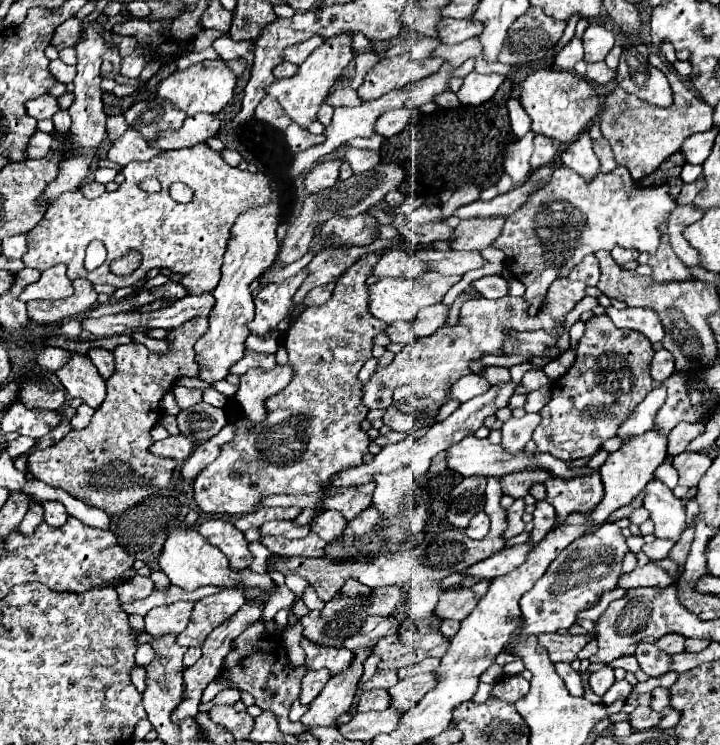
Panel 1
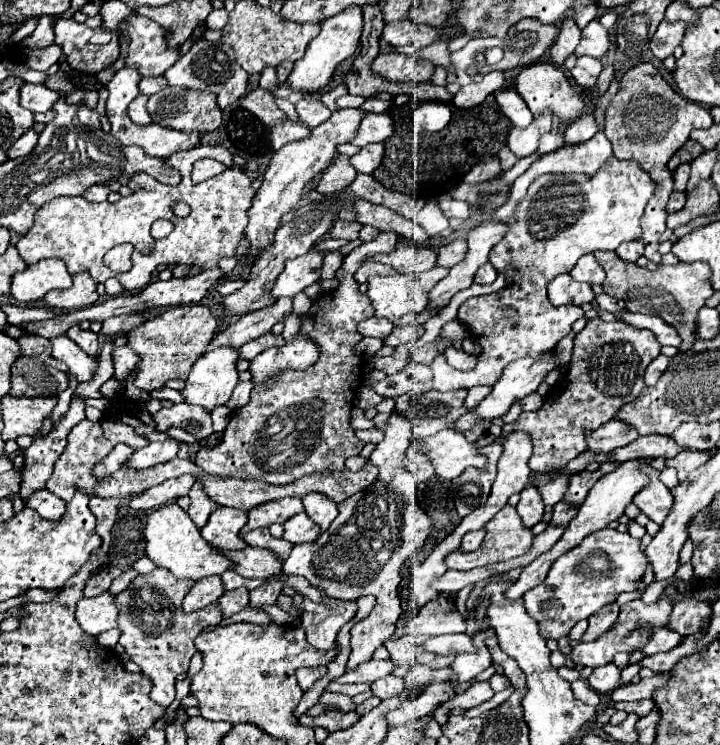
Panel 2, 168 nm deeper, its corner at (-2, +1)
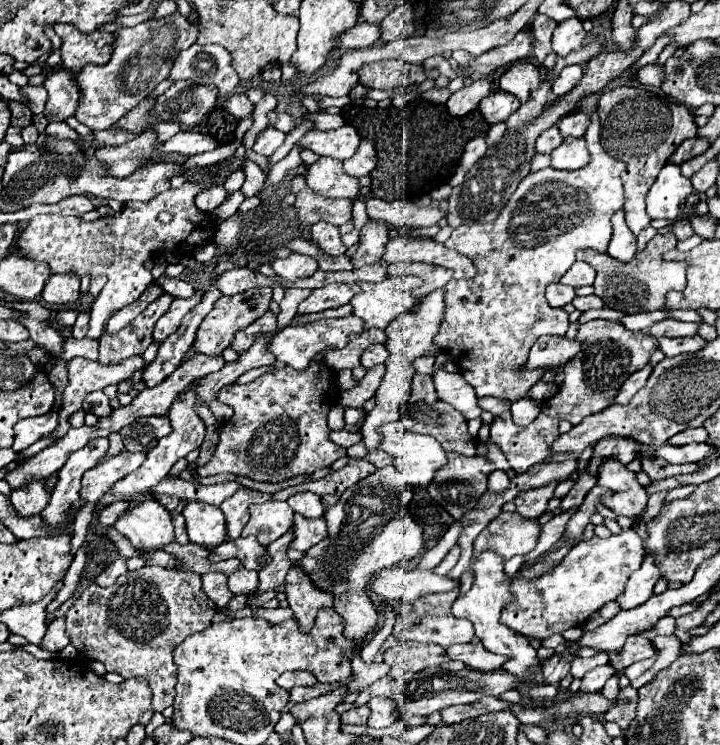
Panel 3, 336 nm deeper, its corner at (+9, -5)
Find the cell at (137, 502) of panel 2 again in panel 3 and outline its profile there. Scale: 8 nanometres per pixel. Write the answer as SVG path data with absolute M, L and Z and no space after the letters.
M115 501L111 505L107 505L105 509L101 509L99 513L99 523L101 525L113 525L115 519L119 519L123 513L127 513L133 505L129 501Z

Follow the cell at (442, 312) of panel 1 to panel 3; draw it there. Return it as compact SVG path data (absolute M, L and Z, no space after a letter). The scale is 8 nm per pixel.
M375 343L373 347L369 347L365 351L365 355L361 355L361 365L365 369L371 369L379 363L385 363L385 359L389 357L389 351L387 351L387 345L385 343Z

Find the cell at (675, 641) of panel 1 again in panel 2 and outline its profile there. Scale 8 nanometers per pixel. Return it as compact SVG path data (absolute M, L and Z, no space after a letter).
M666 627L652 629L652 633L648 633L648 641L646 641L642 653L644 653L644 657L650 657L650 655L656 655L656 653L670 651L678 643L680 643L680 635L678 633L666 629Z

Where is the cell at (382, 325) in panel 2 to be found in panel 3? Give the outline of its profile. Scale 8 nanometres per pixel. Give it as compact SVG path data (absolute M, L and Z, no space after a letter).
M355 315L343 317L343 319L323 319L323 321L313 321L303 327L285 327L277 331L277 335L269 343L269 353L273 353L277 359L287 363L293 369L305 369L313 355L317 355L323 349L341 349L349 343L349 335L361 333L363 331L363 321Z

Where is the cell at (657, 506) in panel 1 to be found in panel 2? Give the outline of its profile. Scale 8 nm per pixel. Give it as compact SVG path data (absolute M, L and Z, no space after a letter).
M646 465L644 469L640 469L642 473L646 473L650 477L648 485L644 485L644 489L640 489L640 493L636 493L636 497L632 499L632 503L644 513L648 515L652 521L656 521L658 525L664 523L666 515L672 509L672 493L670 489L658 479L658 471L652 469L650 465Z

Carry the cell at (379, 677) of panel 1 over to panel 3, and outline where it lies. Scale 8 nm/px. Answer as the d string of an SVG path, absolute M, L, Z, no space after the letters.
M371 697L367 705L371 707L371 715L369 715L369 721L367 721L369 727L383 729L383 727L389 727L395 721L393 719L393 707L395 707L393 699L389 699L389 697Z

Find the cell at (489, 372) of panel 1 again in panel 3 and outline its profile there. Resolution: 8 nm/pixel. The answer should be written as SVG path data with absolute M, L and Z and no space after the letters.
M597 111L587 115L591 123L585 141L591 161L585 169L557 173L547 167L527 175L493 223L457 227L445 241L445 247L473 261L477 277L445 285L445 317L435 343L451 355L477 397L493 395L517 401L527 397L529 387L541 379L541 371L523 377L515 377L513 371L525 363L531 345L541 335L565 335L569 327L569 315L562 308L549 307L545 287L569 271L577 251L607 251L613 233L611 217L625 205L621 181L625 163L605 155L599 143Z

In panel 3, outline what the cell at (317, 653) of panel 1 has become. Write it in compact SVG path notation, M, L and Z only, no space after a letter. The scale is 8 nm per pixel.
M291 567L287 573L287 601L289 607L295 613L295 619L299 623L299 629L309 633L311 627L315 625L317 611L323 607L333 607L333 595L319 591L309 583L309 577L299 571L297 567Z

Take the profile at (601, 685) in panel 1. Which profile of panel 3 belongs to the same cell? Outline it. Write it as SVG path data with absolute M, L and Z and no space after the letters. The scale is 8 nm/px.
M603 665L603 667L597 667L593 671L589 671L583 679L581 679L581 693L597 693L603 689L605 681L615 673L615 669L611 665Z

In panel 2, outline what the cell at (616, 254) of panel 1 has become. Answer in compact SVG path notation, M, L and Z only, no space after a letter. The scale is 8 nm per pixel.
M626 241L624 245L620 245L616 249L616 253L618 253L620 259L634 263L638 257L644 255L644 243L642 241Z

